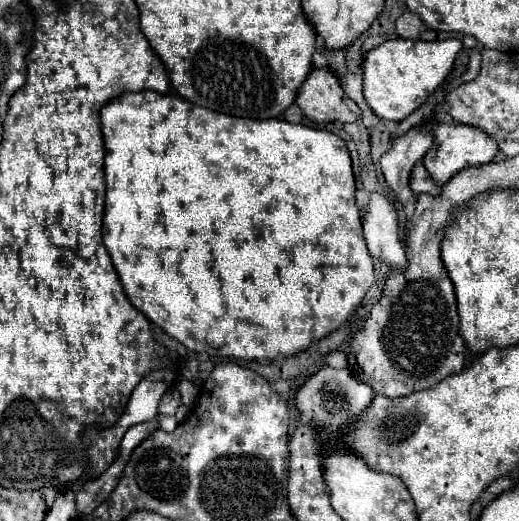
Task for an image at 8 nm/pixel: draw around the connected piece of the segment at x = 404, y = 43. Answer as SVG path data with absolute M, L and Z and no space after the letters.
M391 39L367 53L363 63L363 95L367 105L379 119L403 121L415 109L419 109L427 97L437 91L445 77L451 73L455 57L461 49L459 39L445 41L411 41L411 39Z

